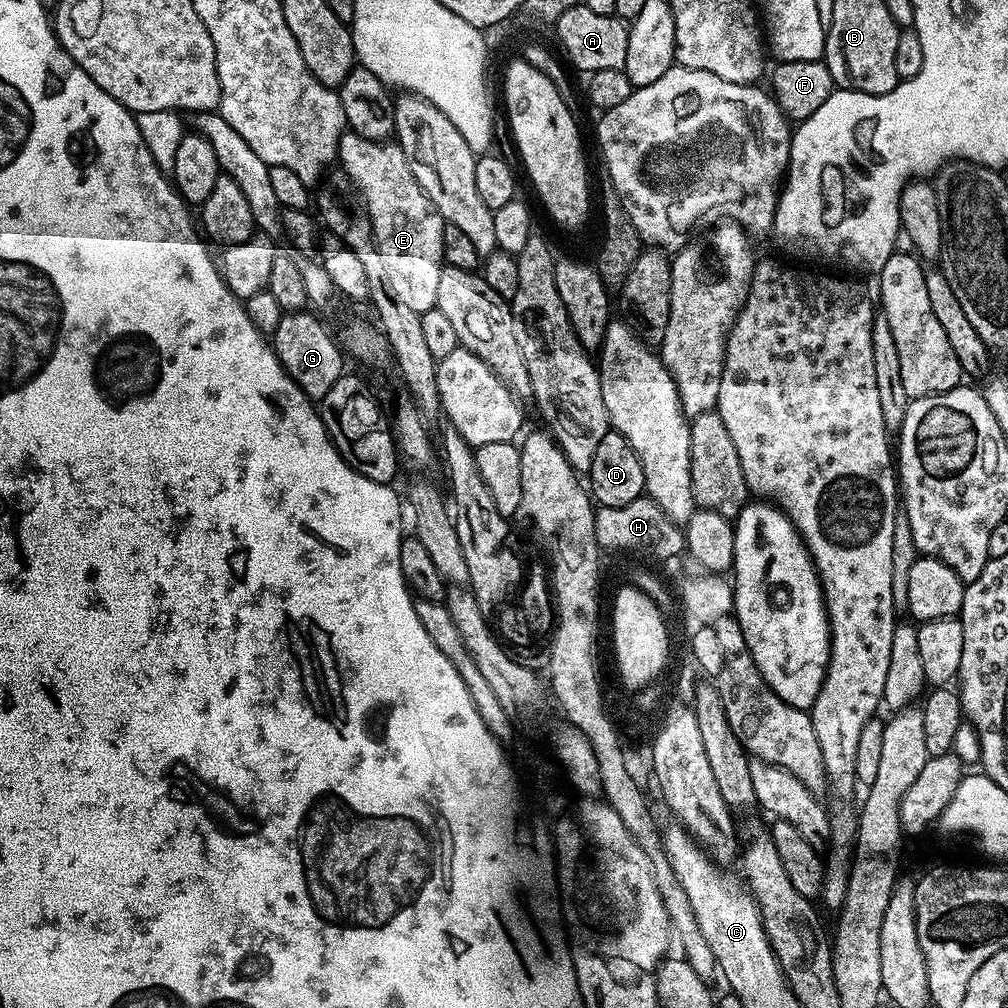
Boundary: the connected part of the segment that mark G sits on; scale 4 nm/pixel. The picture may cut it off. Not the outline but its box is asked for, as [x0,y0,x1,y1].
[270,311,345,402]

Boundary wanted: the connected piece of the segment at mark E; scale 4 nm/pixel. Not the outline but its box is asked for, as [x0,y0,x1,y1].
[338,130,446,312]

